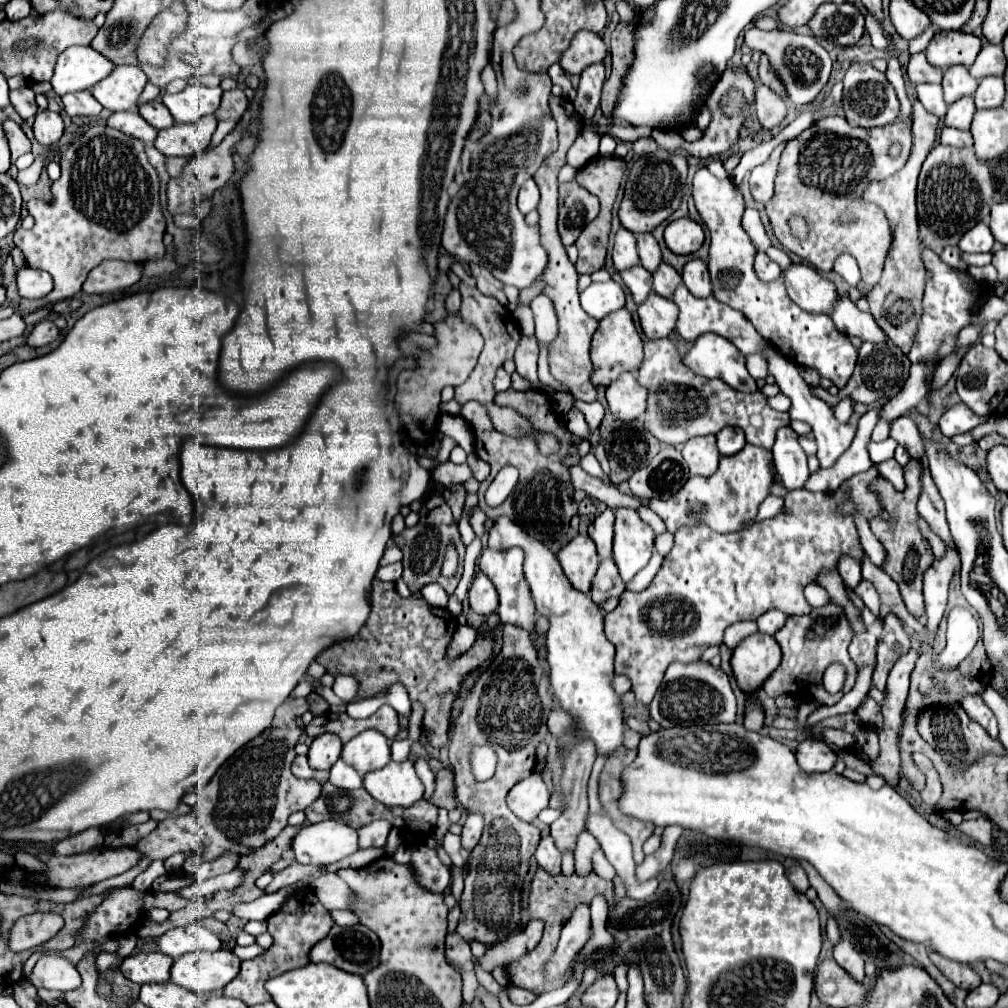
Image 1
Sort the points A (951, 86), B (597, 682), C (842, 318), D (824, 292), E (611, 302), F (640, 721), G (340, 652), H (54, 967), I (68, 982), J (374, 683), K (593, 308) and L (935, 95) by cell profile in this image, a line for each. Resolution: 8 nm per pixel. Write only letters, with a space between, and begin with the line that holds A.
A
B
C
D
E K
F
G J
H I
L

